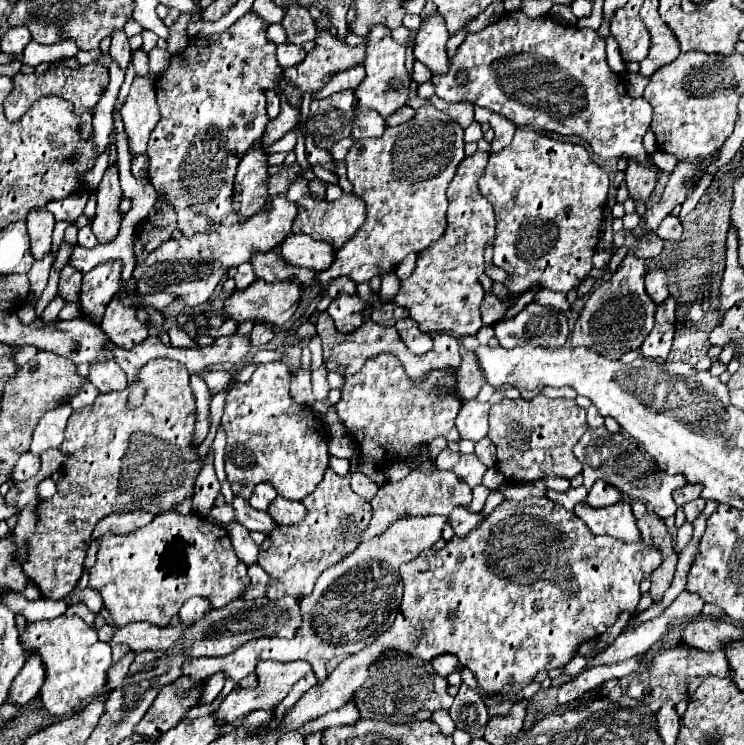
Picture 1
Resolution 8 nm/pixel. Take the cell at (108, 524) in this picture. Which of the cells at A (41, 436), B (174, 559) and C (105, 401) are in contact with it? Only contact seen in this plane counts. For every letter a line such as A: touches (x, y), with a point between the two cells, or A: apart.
A: apart
B: touches (117, 534)
C: touches (102, 519)

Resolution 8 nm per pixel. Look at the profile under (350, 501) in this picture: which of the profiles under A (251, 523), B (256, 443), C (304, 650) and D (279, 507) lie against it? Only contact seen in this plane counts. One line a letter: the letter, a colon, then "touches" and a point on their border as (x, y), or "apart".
A: touches (273, 530)
B: touches (317, 485)
C: touches (326, 568)
D: touches (304, 517)

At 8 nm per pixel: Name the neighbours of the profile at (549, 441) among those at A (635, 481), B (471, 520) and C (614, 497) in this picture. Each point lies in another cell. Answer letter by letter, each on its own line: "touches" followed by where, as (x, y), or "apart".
A: touches (574, 453)
B: apart
C: apart

